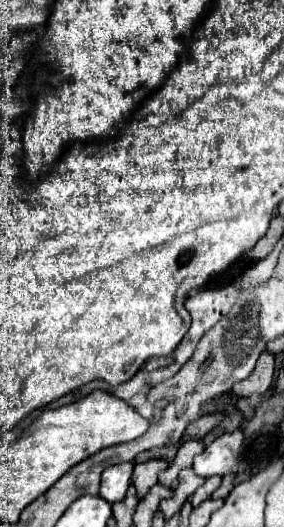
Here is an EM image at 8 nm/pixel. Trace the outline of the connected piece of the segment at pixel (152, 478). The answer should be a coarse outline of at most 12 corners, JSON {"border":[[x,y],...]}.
{"border":[[162,459],[134,465],[132,485],[140,499],[168,467]]}

